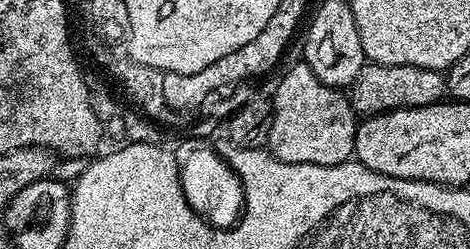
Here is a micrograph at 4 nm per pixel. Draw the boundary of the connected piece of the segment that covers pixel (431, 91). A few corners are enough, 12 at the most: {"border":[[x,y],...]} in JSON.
{"border":[[367,62],[349,87],[356,115],[444,101],[440,71]]}

